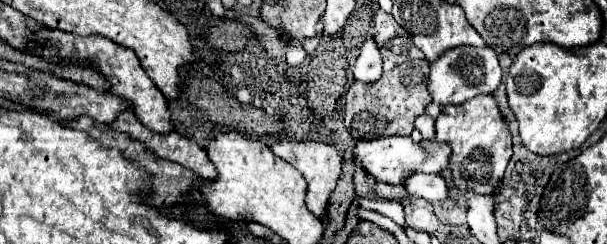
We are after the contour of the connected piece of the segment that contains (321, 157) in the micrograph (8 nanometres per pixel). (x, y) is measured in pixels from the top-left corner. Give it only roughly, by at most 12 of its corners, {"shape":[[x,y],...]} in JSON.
{"shape":[[268,141],[274,155],[296,167],[308,209],[328,219],[330,195],[342,175],[332,145]]}

